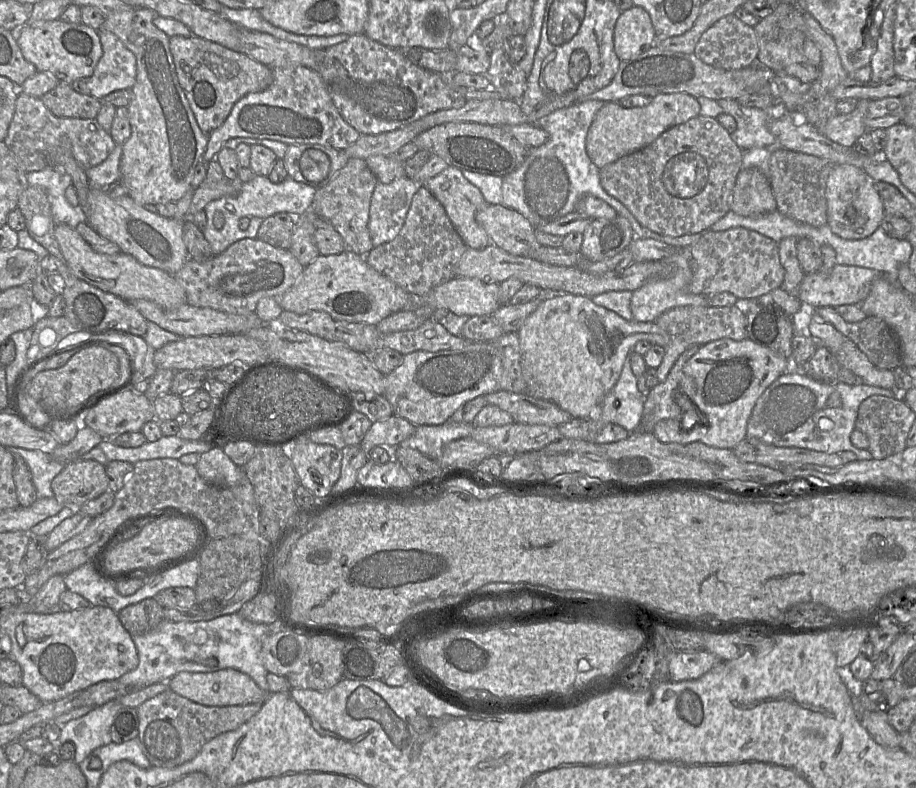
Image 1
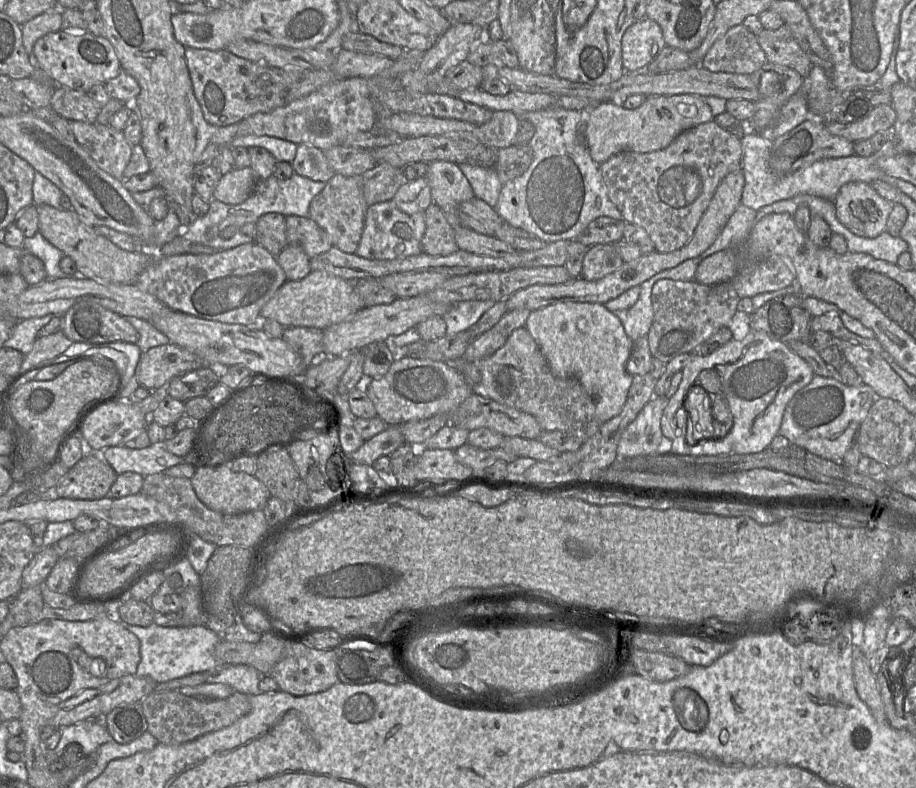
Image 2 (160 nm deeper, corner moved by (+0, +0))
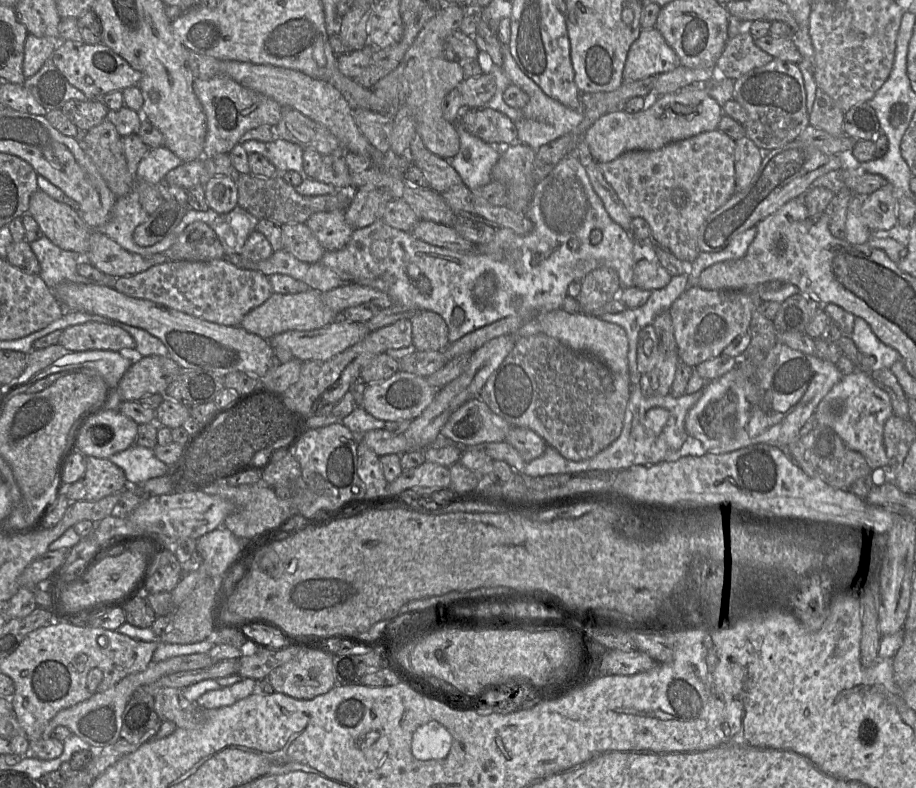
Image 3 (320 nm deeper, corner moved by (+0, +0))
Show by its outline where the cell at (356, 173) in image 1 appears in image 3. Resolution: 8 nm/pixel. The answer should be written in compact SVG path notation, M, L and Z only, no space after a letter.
M345 210L314 213L305 224L326 251L342 249L354 230L345 220Z

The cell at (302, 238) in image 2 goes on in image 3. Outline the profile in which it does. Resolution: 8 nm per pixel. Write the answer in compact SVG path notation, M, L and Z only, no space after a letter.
M305 223L281 225L283 250L302 262L319 262L326 250Z

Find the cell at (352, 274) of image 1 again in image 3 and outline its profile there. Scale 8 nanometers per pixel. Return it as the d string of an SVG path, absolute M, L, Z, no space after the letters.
M305 288L295 294L272 293L263 304L252 309L243 317L240 327L249 333L269 340L286 331L308 331L322 328L338 318L339 315L324 304L321 292Z

